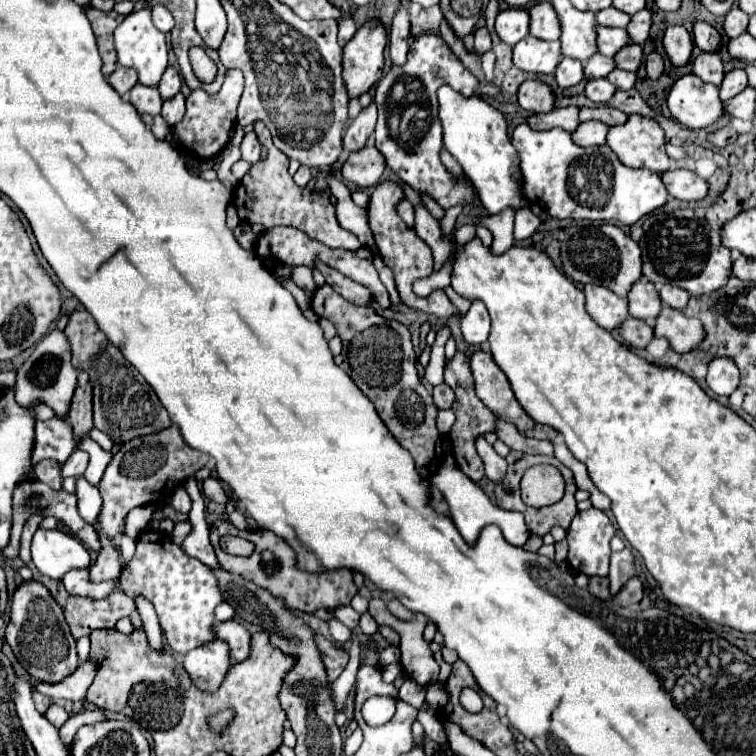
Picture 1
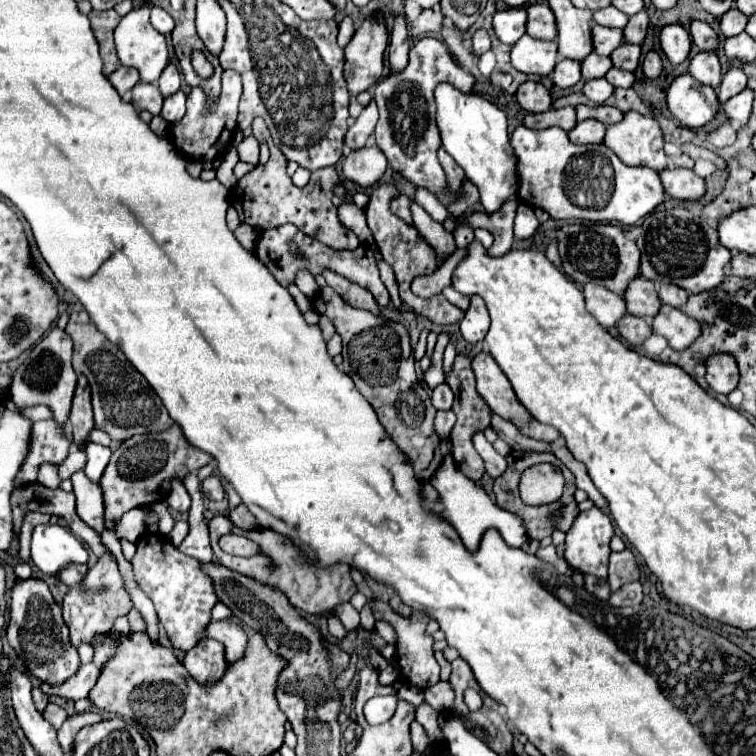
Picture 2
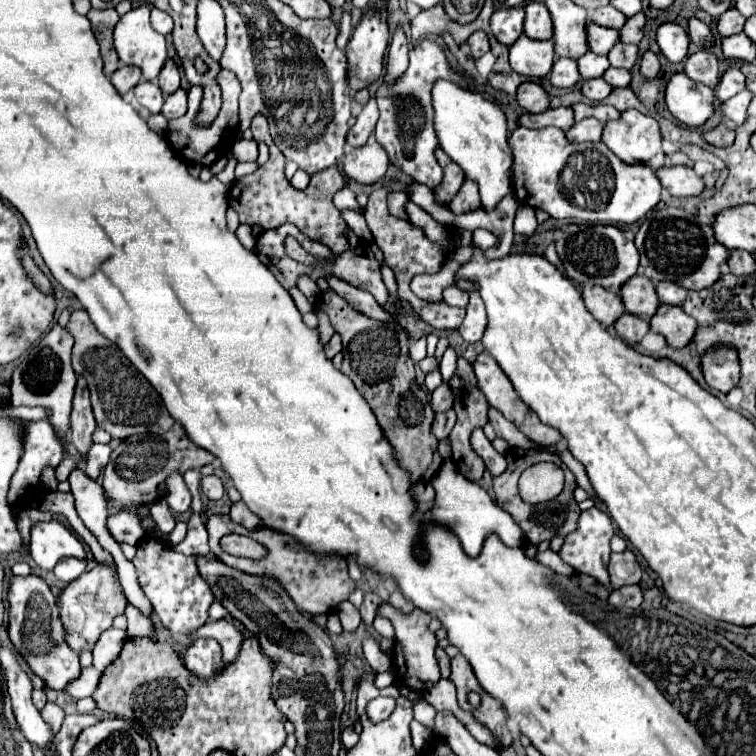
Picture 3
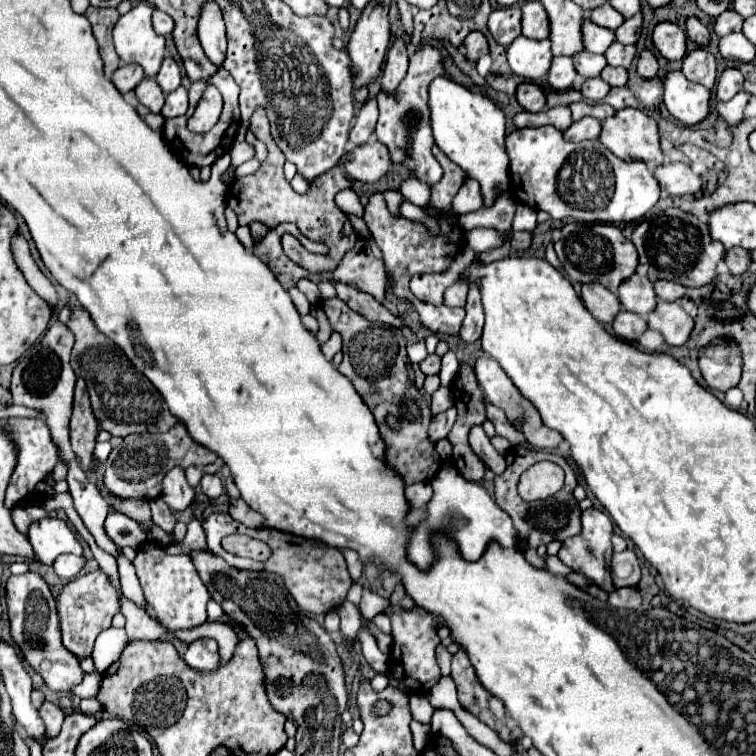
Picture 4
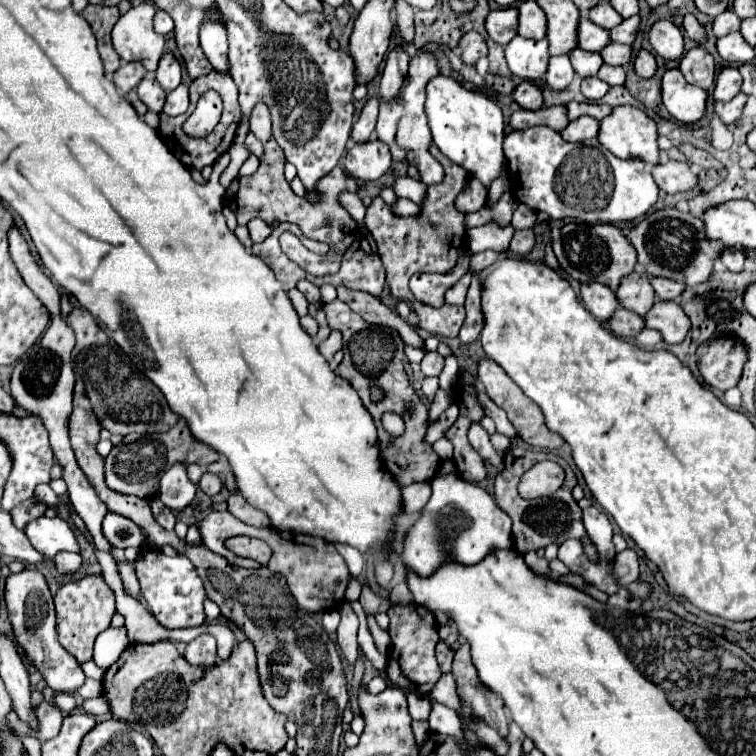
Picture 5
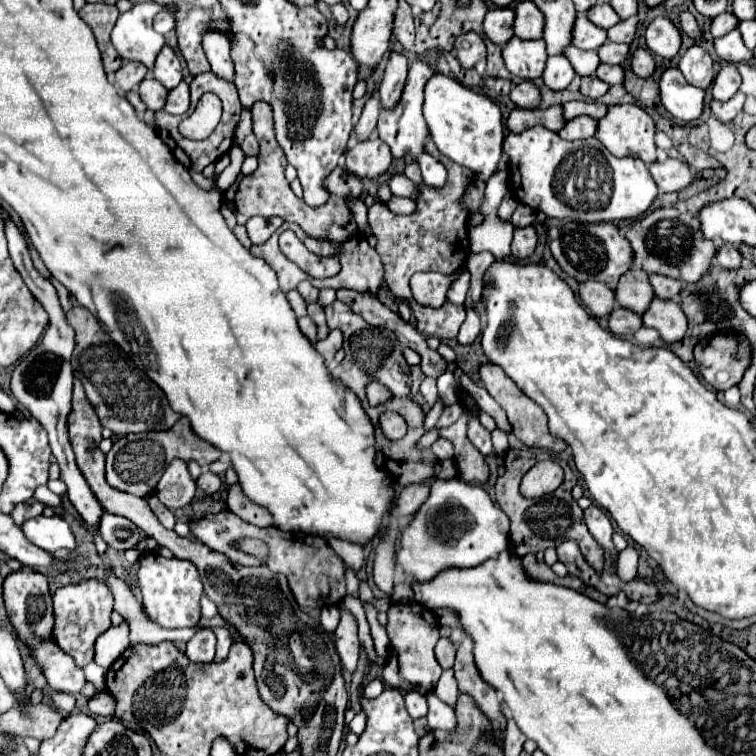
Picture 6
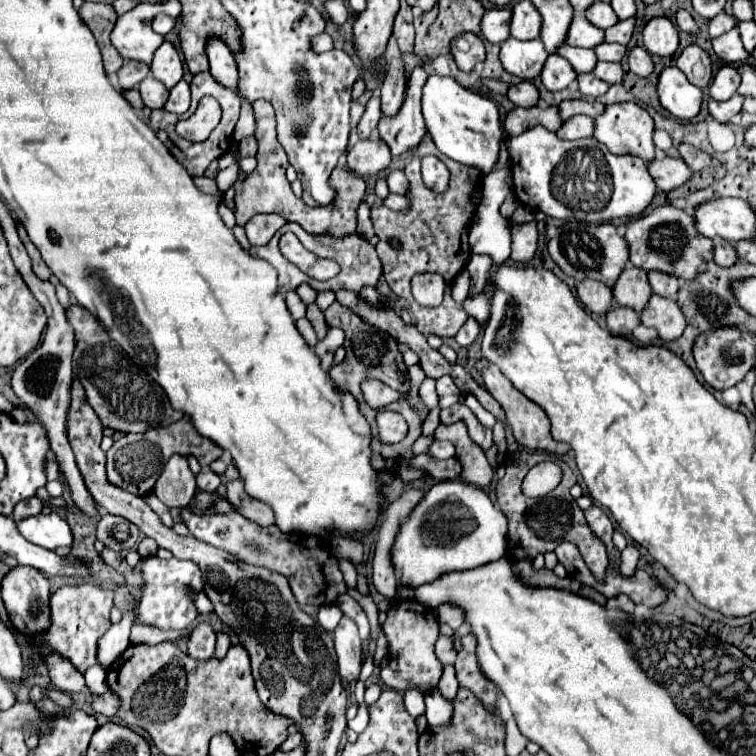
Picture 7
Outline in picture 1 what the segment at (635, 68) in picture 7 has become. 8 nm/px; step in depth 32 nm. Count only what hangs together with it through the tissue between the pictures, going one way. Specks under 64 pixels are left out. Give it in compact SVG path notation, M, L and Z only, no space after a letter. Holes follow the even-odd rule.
M650 52L646 56L646 64L644 66L646 66L648 78L650 80L656 80L662 74L662 70L664 70L664 60L662 60L662 56L658 52Z

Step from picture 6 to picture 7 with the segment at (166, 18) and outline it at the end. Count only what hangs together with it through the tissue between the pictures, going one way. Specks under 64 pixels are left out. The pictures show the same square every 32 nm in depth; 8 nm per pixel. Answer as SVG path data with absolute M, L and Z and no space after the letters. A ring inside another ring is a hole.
M160 12L160 14L152 20L152 28L154 28L156 34L166 36L166 34L174 28L174 20L172 20L168 14L162 14L162 12Z

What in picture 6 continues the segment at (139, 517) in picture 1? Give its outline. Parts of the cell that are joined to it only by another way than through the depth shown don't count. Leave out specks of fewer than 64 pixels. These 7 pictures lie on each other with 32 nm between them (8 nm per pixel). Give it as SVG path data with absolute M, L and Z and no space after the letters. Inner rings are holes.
M104 514L100 518L100 528L98 528L102 540L116 550L128 550L138 544L138 526L132 524L128 518L120 518L114 514Z

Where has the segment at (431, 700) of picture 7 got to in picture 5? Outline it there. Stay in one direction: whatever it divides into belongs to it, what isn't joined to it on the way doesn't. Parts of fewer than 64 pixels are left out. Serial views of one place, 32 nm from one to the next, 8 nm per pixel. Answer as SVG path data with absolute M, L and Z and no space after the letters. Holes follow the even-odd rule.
M432 702L428 724L430 724L430 730L434 730L434 732L442 732L442 734L462 738L460 720L458 720L456 710L452 710L452 708L448 708L448 706L440 704L440 702Z

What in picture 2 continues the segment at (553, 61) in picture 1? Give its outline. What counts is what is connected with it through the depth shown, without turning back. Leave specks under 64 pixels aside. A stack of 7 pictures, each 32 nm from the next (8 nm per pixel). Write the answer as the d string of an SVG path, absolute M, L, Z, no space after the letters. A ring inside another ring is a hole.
M524 34L514 46L512 46L512 66L518 72L534 74L534 76L548 76L552 68L556 66L558 54L556 54L556 40L536 40Z

